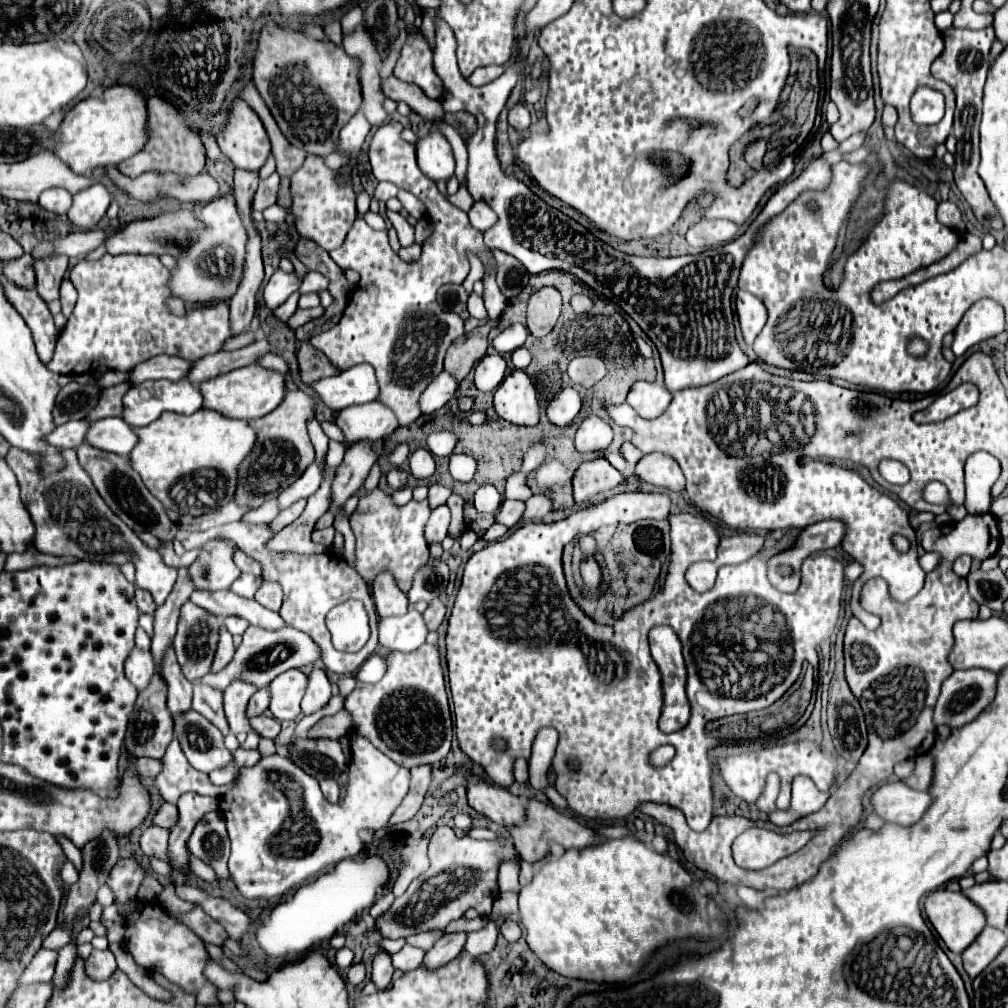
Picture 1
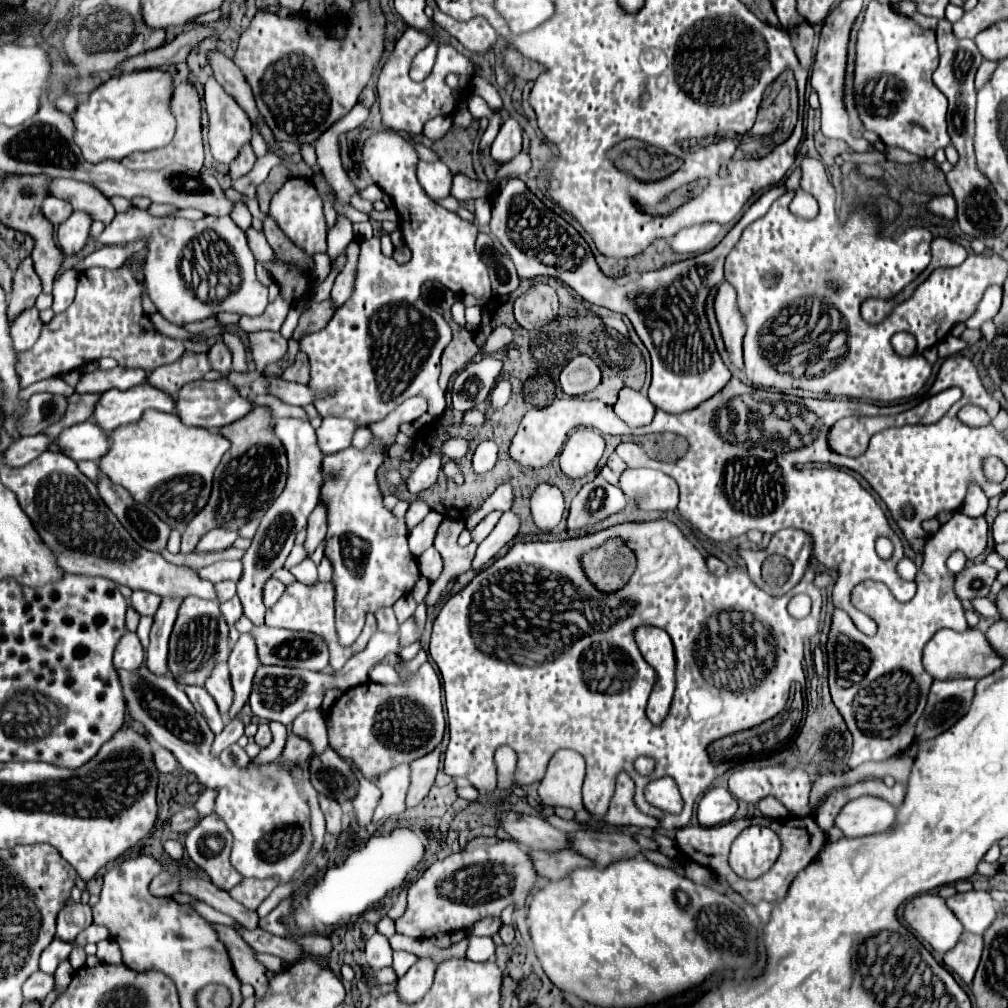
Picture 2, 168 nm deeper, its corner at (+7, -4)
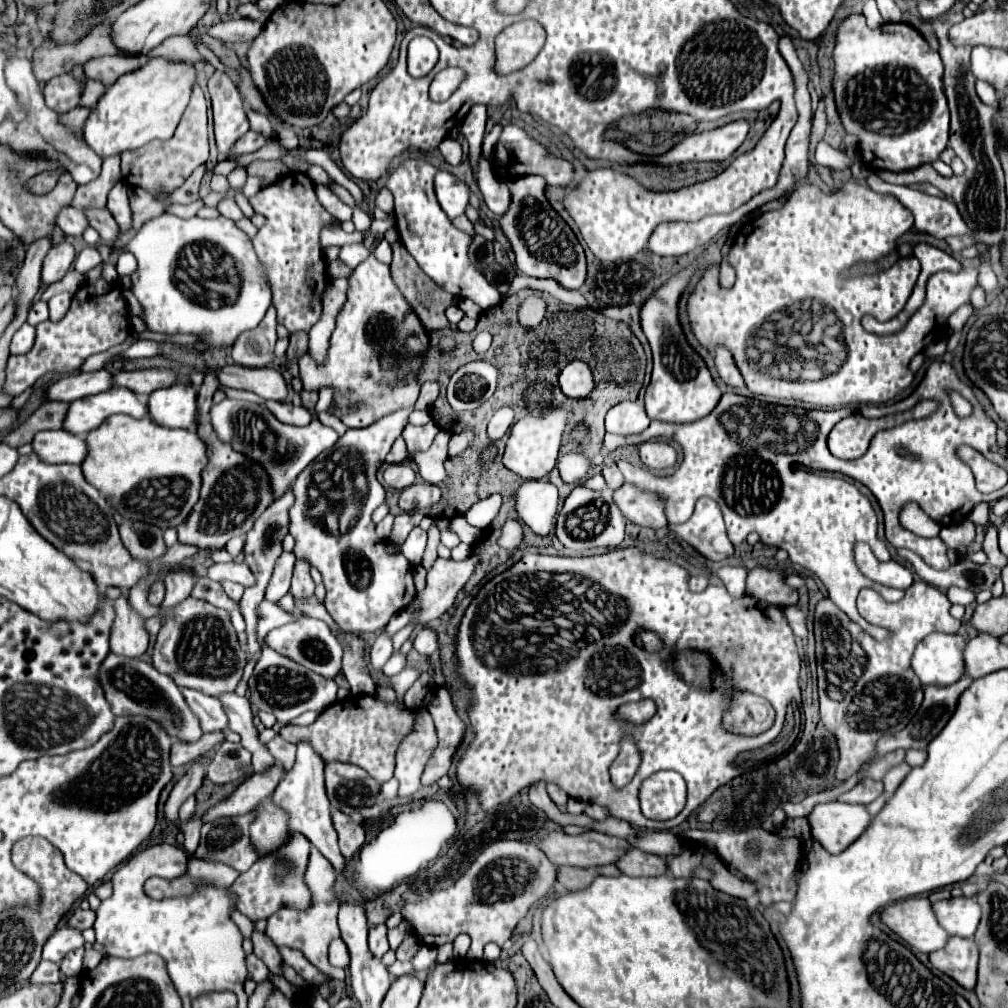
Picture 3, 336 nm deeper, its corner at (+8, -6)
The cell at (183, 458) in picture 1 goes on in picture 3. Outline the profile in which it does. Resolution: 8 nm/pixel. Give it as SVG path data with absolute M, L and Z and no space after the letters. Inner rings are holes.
M115 414L85 438L87 460L81 464L83 476L123 518L143 520L165 530L179 526L189 516L199 500L201 470L207 464L205 444L193 430L163 428L149 418L137 420Z

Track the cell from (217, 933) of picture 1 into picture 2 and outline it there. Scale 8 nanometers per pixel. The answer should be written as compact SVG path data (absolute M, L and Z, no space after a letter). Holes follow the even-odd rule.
M212 924L212 928L216 930L220 942L226 946L226 952L228 952L228 958L232 962L236 978L240 982L252 984L256 994L262 998L266 988L268 988L268 980L264 976L266 968L254 958L254 950L240 936L236 936L236 930L232 930L232 926Z

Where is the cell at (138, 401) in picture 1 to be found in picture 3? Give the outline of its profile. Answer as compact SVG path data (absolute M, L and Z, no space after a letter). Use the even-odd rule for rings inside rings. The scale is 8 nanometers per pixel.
M113 386L107 392L101 392L95 396L85 396L83 400L75 400L69 404L63 430L75 436L85 436L87 432L95 430L107 416L113 416L113 414L143 418L147 416L145 398L121 386Z

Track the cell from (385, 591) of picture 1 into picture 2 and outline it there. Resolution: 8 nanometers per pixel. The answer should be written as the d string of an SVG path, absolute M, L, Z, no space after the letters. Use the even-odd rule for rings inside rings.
M392 608L378 610L378 612L376 612L376 620L378 620L378 630L390 632L390 634L396 634L396 632L398 632L398 620L396 620Z

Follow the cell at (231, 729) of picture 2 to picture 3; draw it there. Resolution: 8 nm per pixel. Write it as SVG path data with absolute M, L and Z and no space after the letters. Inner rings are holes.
M195 762L189 768L189 772L173 786L173 790L171 790L171 794L169 794L167 802L165 802L163 816L165 816L167 822L177 822L181 804L199 790L199 786L203 784L203 780L205 780L205 768L203 768L201 762Z

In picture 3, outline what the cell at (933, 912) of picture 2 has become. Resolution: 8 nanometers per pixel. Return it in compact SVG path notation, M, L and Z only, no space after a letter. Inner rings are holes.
M907 898L893 902L879 914L879 918L913 952L929 954L943 948L949 940L949 934L939 926L927 898Z

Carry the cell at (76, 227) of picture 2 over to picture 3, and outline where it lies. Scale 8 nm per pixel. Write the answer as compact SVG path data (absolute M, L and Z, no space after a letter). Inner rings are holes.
M59 244L59 246L53 246L49 250L49 254L45 256L43 260L43 270L41 270L41 282L45 286L53 284L53 282L59 282L67 270L73 266L73 260L75 260L75 248L71 244Z

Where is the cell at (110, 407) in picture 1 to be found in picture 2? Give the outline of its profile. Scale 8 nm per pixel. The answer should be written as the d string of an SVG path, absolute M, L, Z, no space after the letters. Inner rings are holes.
M72 394L68 396L68 412L66 416L50 426L48 430L44 430L50 438L56 438L56 434L60 434L62 430L74 426L74 424L80 424L84 420L90 420L94 416L94 408L96 408L96 402L100 400L98 394Z

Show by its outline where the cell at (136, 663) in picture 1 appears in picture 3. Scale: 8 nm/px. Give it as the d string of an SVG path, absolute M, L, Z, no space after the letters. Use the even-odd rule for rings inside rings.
M127 594L113 600L113 610L115 620L111 624L111 636L109 636L111 652L129 658L139 658L141 654L145 654L149 646L149 632L145 630L145 618L137 616L131 604L127 604Z

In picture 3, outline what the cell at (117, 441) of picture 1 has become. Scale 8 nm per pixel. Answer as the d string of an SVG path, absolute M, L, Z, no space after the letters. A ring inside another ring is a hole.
M65 430L39 432L31 446L33 452L47 464L81 464L87 454L85 440Z

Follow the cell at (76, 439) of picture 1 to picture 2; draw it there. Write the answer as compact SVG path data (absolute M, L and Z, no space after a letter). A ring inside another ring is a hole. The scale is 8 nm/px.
M36 434L36 436L24 436L16 438L8 450L6 450L6 464L8 466L24 466L38 458L44 450L50 448L50 444L56 444L56 438L48 438L46 434Z

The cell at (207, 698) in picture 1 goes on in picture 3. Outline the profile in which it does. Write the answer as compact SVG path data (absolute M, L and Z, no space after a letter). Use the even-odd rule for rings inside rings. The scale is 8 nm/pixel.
M191 688L183 690L183 696L185 696L191 712L195 712L203 732L227 730L227 714L225 714L225 708L219 698L211 698L211 696L191 690Z

